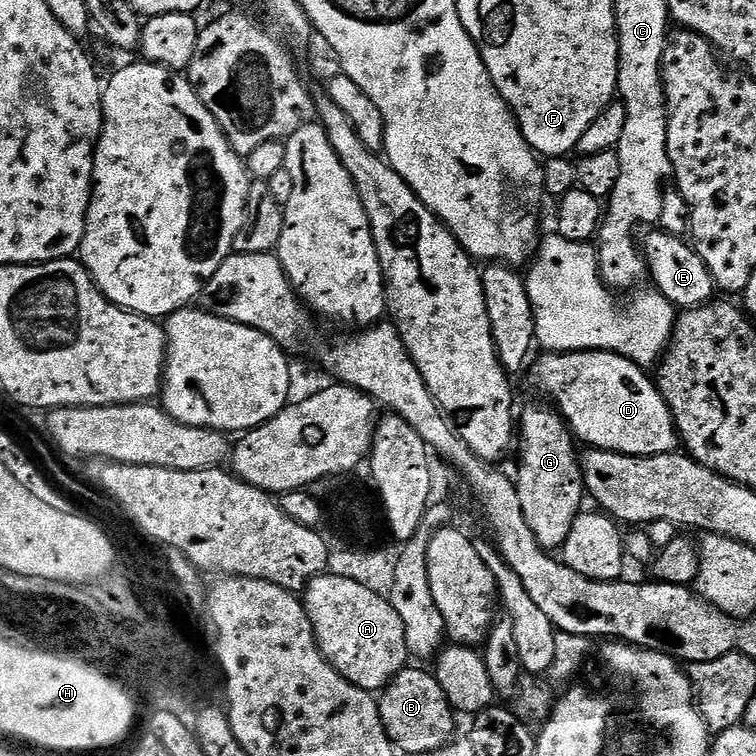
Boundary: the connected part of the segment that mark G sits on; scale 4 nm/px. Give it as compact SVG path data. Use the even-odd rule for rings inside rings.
M547 403L544 404L532 404L528 409L525 410L524 413L521 414L521 416L519 413L518 448L520 444L520 469L518 469L517 472L514 472L514 479L516 482L516 489L518 490L518 499L522 501L522 514L526 514L526 526L530 526L530 530L534 530L534 534L538 538L541 548L545 550L560 550L563 549L566 538L570 534L570 526L574 526L574 518L580 515L582 511L582 505L580 505L580 503L582 503L583 500L586 500L586 489L584 486L584 472L582 469L580 469L581 457L578 455L578 452L576 456L576 447L578 447L578 444L573 437L572 429L569 428L567 422L564 420L563 416L556 411L555 407L549 406Z

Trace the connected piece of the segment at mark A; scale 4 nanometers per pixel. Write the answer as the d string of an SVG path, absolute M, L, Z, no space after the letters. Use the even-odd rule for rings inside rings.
M325 574L315 576L302 592L304 608L312 623L320 652L328 662L338 670L351 684L362 690L376 694L388 685L403 670L410 660L406 646L406 630L402 618L394 610L388 599L374 590L366 590L366 586L358 586L358 582L350 582L350 578Z

